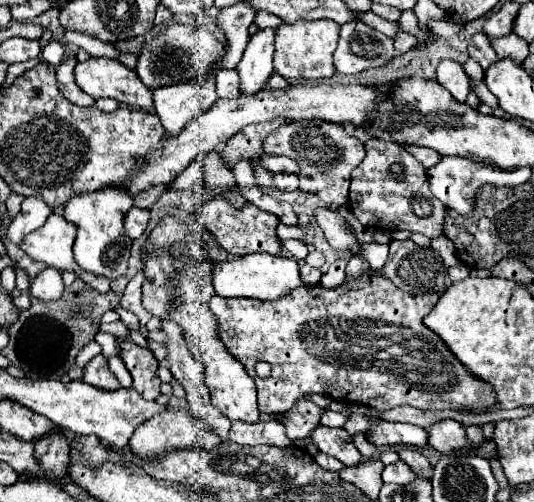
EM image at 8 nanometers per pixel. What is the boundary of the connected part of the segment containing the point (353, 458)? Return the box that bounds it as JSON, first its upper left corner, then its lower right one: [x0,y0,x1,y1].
[311,425,363,465]

